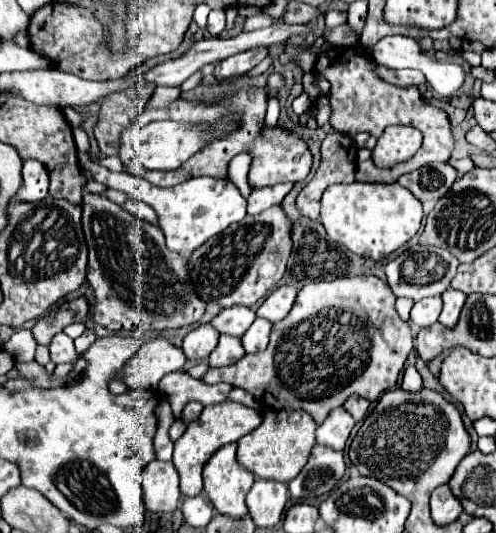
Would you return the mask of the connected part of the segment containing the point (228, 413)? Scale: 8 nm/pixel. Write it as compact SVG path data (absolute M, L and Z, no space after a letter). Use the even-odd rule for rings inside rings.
M223 403L223 405L209 405L203 409L197 421L191 421L187 425L187 431L175 441L175 453L173 453L173 465L181 477L181 493L183 497L197 497L203 491L203 479L201 471L203 465L209 461L209 457L221 449L227 443L239 441L243 435L251 433L255 427L259 427L261 415L255 409L249 409L241 403Z

